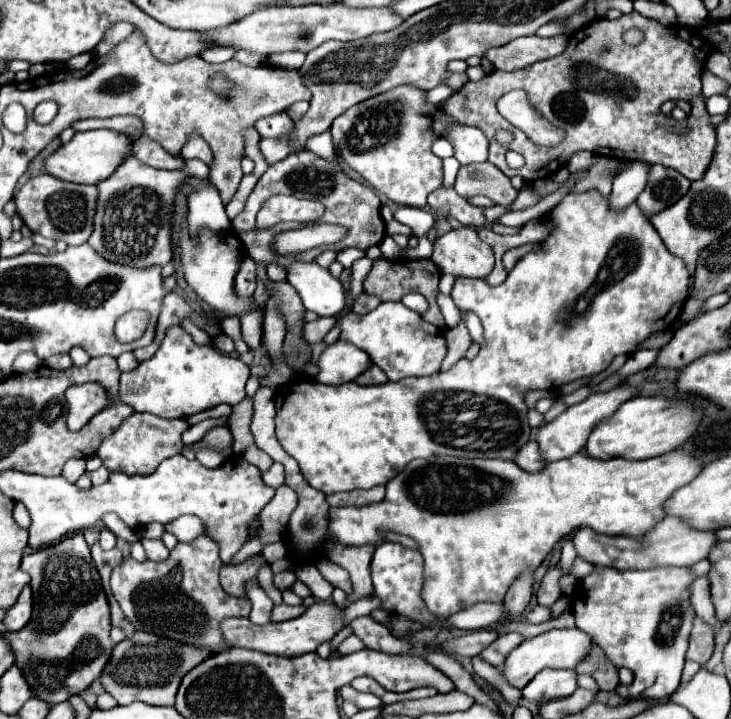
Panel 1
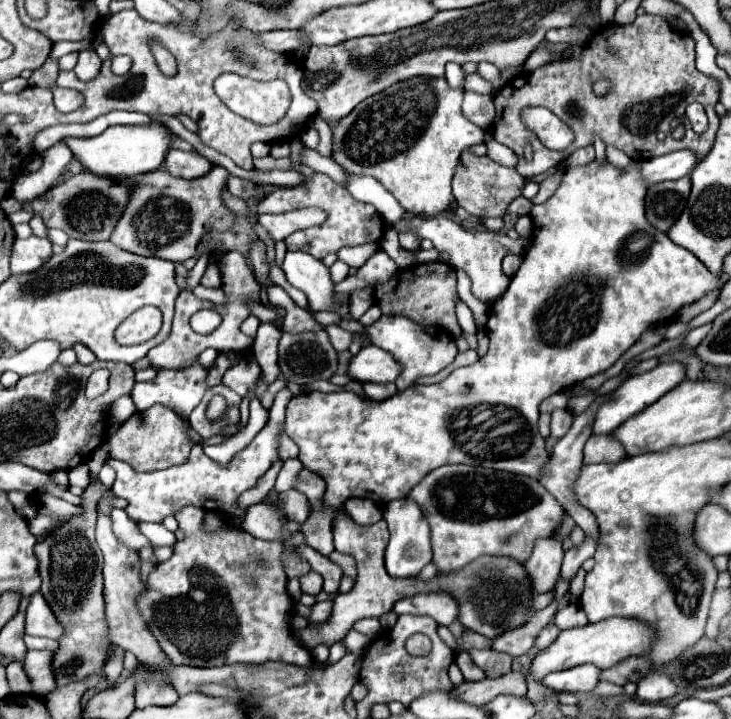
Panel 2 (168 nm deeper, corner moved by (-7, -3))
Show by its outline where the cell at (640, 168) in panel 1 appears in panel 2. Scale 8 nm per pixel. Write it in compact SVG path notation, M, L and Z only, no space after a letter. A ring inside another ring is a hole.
M677 150L665 156L649 158L641 162L641 174L649 186L665 180L679 180L689 176L689 172L697 166L697 154L693 150Z

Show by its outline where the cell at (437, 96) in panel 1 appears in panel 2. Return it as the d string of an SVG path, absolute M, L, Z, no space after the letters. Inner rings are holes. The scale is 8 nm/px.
M451 62L451 64L447 64L445 78L447 78L447 82L449 82L453 88L457 88L457 86L463 86L465 74L463 74L463 70L461 70L459 64L453 64L453 62Z

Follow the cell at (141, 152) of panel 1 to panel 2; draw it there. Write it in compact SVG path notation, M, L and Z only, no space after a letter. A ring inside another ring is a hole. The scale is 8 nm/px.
M171 150L171 154L167 154L167 164L163 164L165 170L171 176L177 178L185 178L185 180L193 180L193 178L201 178L203 174L207 174L213 164L203 158L197 152L183 152L183 150Z

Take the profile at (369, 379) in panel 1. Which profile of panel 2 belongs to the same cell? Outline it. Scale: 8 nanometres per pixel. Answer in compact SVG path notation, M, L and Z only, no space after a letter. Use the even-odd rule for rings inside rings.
M363 384L365 388L365 394L371 398L371 400L387 400L391 396L397 394L397 386L395 384Z

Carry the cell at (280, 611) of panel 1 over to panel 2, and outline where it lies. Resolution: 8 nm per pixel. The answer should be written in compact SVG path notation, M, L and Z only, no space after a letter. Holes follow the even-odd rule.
M325 600L325 602L317 602L313 606L311 616L307 618L309 622L327 622L331 618L331 610L333 610L333 600Z

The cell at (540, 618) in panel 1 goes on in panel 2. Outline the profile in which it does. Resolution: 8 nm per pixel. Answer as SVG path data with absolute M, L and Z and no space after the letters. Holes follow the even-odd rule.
M569 604L567 608L559 610L557 616L555 616L555 626L559 626L561 630L565 628L573 628L573 626L583 626L587 624L587 614L583 614L583 608L581 606L575 606L575 604Z

